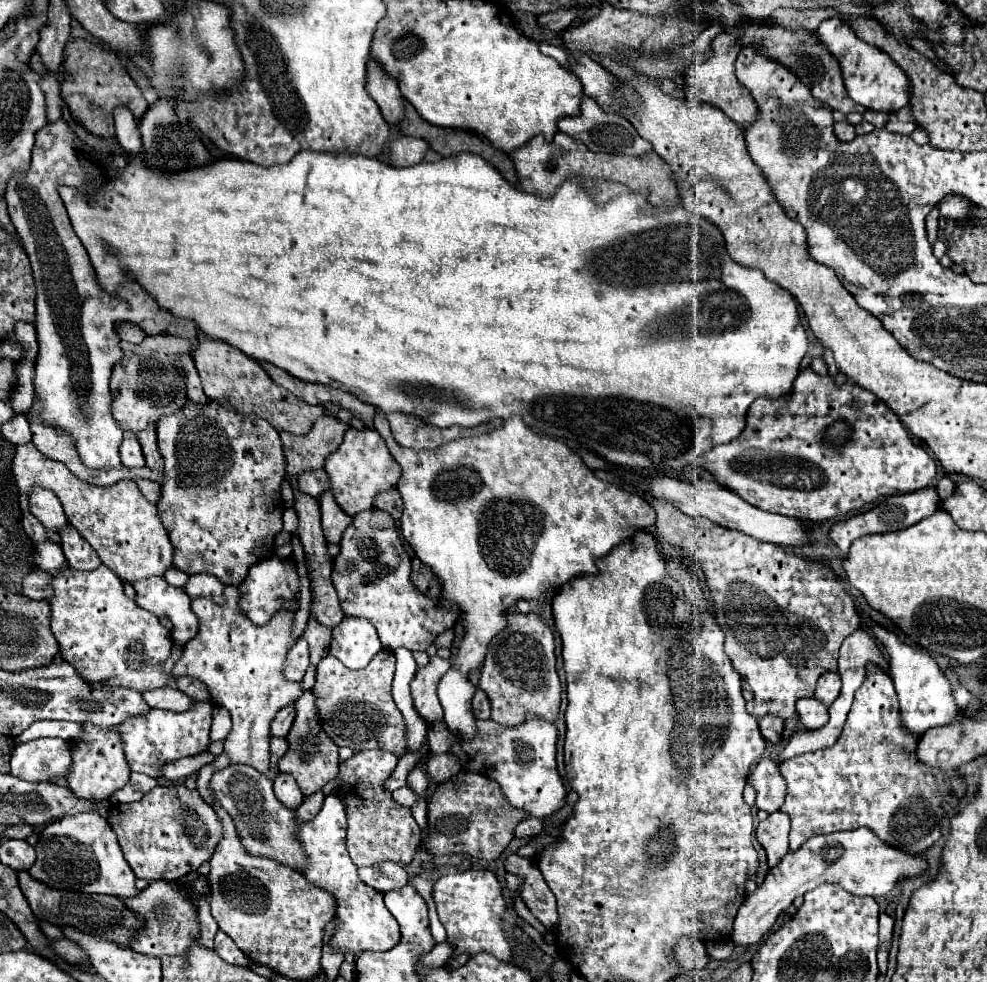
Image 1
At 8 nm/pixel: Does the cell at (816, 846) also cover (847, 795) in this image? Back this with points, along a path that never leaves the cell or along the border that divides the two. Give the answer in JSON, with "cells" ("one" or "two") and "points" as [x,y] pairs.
{"cells":"two","points":[[790,850],[797,850],[807,839],[815,835],[852,831],[859,829],[859,827],[867,827],[884,844],[906,853]]}

